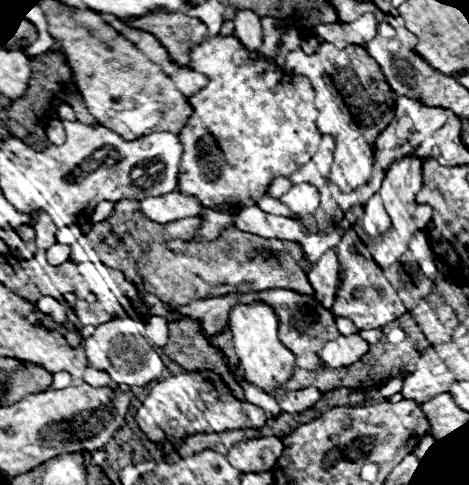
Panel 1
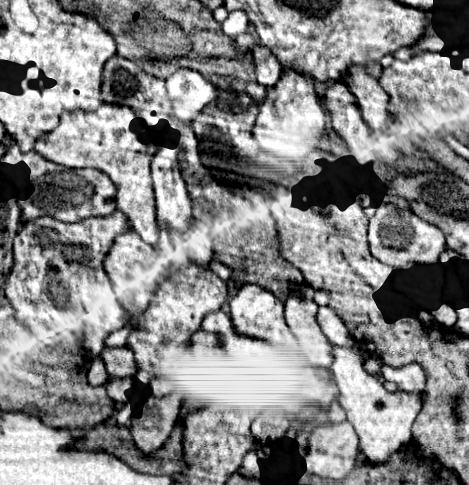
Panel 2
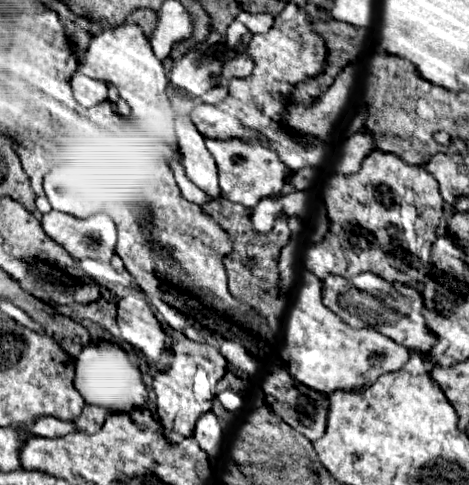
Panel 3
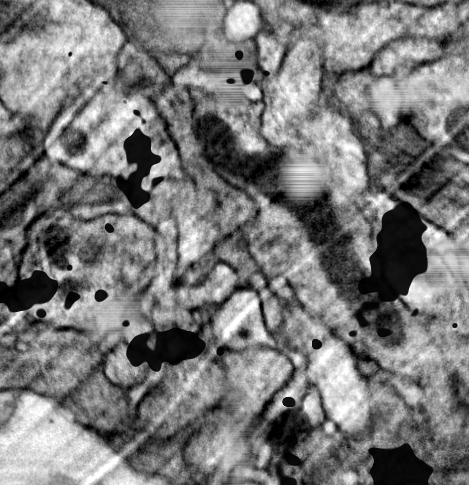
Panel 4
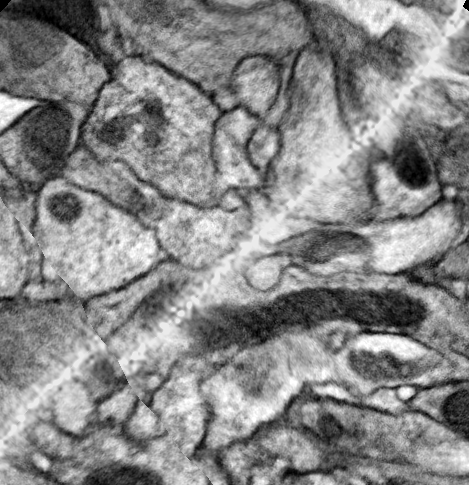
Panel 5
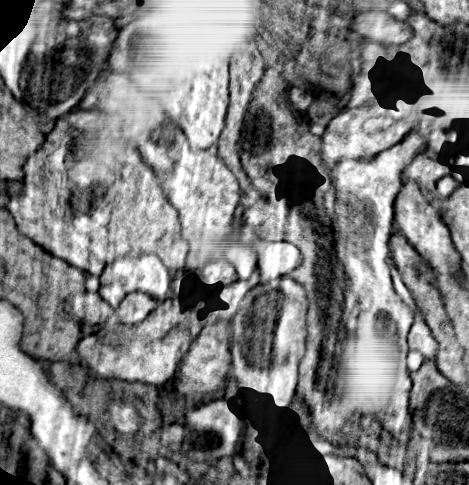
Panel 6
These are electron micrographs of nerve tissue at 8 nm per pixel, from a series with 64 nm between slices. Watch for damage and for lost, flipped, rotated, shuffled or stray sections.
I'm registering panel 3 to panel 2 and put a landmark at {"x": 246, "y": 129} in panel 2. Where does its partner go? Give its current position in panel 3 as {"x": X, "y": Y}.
{"x": 229, "y": 368}

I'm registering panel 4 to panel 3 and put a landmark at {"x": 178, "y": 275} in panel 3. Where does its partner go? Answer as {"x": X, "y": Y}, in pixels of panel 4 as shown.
{"x": 307, "y": 213}

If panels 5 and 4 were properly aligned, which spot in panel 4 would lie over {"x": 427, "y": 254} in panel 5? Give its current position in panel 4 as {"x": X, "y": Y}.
{"x": 352, "y": 379}

